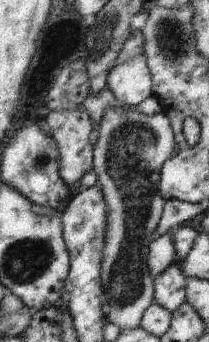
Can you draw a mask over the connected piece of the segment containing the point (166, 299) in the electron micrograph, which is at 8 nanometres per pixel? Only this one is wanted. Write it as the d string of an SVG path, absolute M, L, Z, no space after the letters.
M179 263L170 265L162 275L153 276L154 302L171 313L180 309L180 305L186 302L186 276Z

